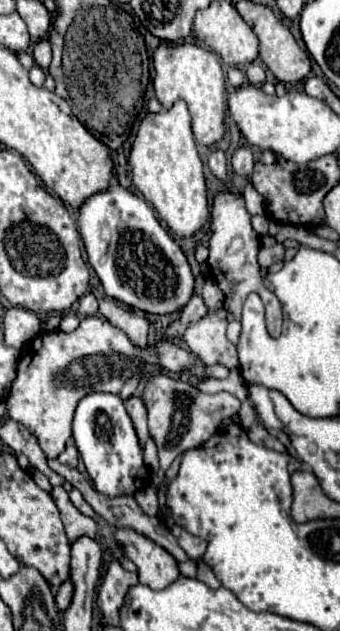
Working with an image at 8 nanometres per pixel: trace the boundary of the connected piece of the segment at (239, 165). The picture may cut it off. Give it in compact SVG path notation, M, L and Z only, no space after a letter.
M248 145L240 147L232 155L230 161L232 161L232 167L234 167L234 171L238 175L242 175L242 177L250 177L252 175L252 169L254 169L254 153L252 153L252 149Z

